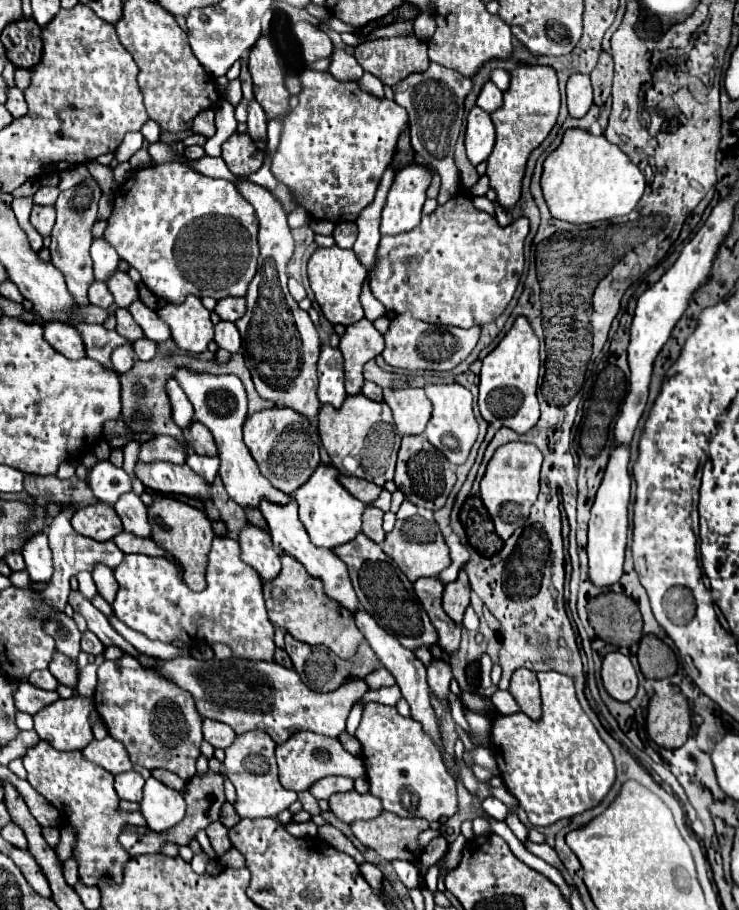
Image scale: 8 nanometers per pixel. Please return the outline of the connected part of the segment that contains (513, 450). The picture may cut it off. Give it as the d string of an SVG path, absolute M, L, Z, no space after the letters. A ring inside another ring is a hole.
M505 443L493 453L479 487L481 487L481 499L501 539L509 539L513 531L523 527L525 519L529 517L529 509L537 501L539 494L541 461L543 461L541 451L531 443Z

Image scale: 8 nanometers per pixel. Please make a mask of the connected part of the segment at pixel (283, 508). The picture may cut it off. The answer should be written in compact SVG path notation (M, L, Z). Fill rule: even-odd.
M289 495L289 503L285 505L279 505L279 503L271 503L267 499L261 501L259 505L267 525L269 525L269 531L271 531L271 537L273 537L273 545L275 549L281 549L289 555L293 555L297 561L301 561L307 569L309 575L317 577L323 581L323 587L325 587L325 593L335 599L341 607L349 609L349 611L355 611L359 607L359 601L357 601L357 595L351 587L351 581L349 581L349 573L347 573L347 567L345 563L329 549L325 547L317 547L311 543L309 535L305 535L305 525L301 523L299 515L297 515L297 503L295 503L295 495Z

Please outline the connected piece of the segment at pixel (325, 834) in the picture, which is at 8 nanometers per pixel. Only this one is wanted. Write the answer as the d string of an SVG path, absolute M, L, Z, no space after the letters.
M323 825L323 827L319 829L319 837L321 837L323 841L327 841L329 845L333 845L335 849L351 855L357 863L363 863L363 861L365 861L363 855L355 849L355 845L353 845L341 831L337 831L333 825Z

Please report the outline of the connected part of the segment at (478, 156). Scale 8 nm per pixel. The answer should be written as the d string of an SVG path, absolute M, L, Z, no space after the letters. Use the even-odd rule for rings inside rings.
M473 107L467 115L467 131L465 131L465 149L467 157L473 165L487 161L495 143L495 127L491 123L489 113L481 107Z

